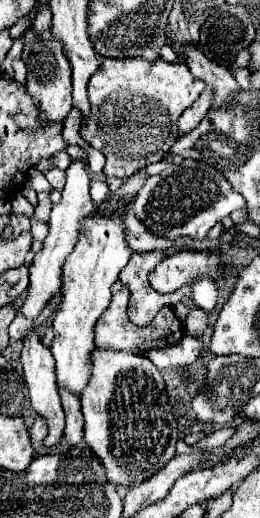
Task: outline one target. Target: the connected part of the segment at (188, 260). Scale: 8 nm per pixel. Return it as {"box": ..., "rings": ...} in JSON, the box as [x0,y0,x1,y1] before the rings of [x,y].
{"box":[149,252,221,294],"rings":[[[177,252],[173,256],[167,256],[163,262],[155,266],[155,270],[149,274],[149,282],[155,290],[167,294],[175,292],[177,288],[189,284],[197,276],[209,276],[217,278],[217,266],[221,262],[221,256],[217,254],[203,254],[203,252]]]}

